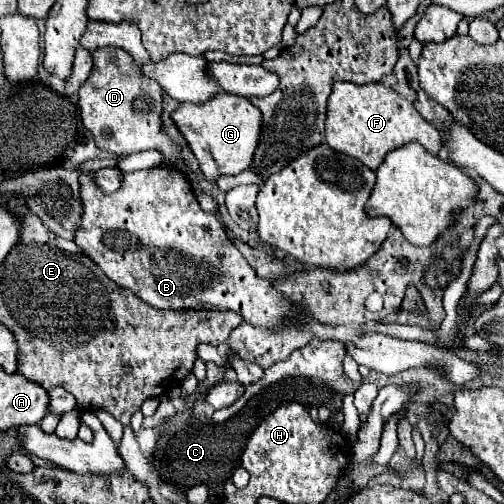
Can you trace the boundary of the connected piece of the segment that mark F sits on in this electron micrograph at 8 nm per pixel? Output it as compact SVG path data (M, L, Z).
M336 81L328 97L328 117L326 117L326 143L350 157L360 159L370 169L376 169L388 151L402 147L404 143L416 141L426 147L428 153L436 155L442 147L440 133L430 125L404 97L384 83L356 85L350 81Z

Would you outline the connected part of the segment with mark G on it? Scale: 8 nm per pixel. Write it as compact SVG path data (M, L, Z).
M216 93L204 103L180 103L172 113L172 121L180 129L190 151L196 155L204 181L216 183L220 175L238 175L252 163L260 137L262 115L248 99L230 93Z

